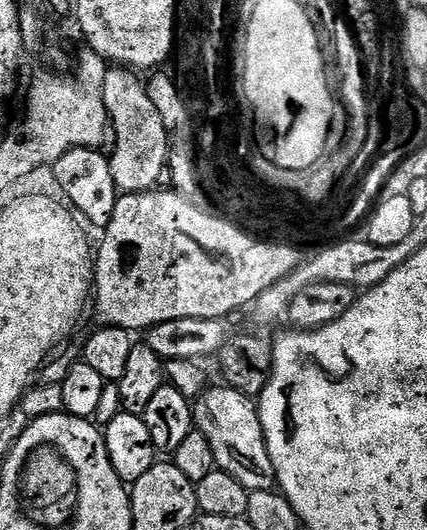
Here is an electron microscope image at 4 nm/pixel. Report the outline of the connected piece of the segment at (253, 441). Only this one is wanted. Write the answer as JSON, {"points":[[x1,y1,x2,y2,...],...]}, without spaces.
{"points":[[218,386,219,388,208,387,206,391,200,393,193,400,193,424,201,434,205,434,205,438,209,442,209,446,213,450,213,458,217,465,218,471,228,472,233,478,237,478,237,482,241,482,241,486,245,486,248,493,265,492,276,487,275,467,271,461,271,455,267,449,265,442,265,434,261,426,261,418,256,401,248,395,235,391,226,386]]}

